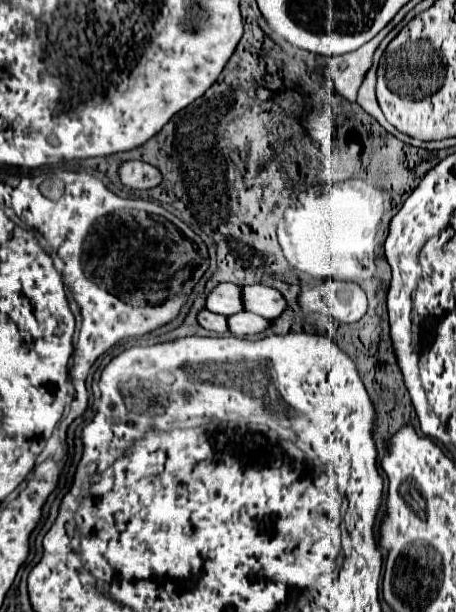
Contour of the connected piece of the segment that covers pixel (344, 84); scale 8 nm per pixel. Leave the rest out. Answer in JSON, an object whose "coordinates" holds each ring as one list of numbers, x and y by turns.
{"coordinates":[[388,24,382,32,378,32,370,42,366,42,364,46,360,46,354,52,342,54,342,56,334,56,328,58,328,64,324,68,324,76,330,78,336,86,336,92,340,96,344,96,346,100,354,102,356,100,356,92,358,86,362,84,362,78,366,74,366,70,370,68,370,58,372,52,378,48,380,40,394,28,394,24]]}

